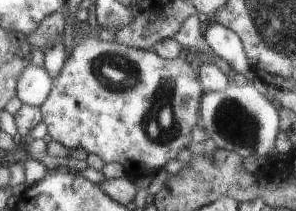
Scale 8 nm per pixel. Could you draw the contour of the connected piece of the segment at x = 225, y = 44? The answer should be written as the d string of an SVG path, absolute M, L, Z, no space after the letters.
M214 22L203 35L209 48L217 57L227 61L236 74L242 73L248 82L259 84L258 77L248 63L243 43L237 33L224 27L220 22Z

